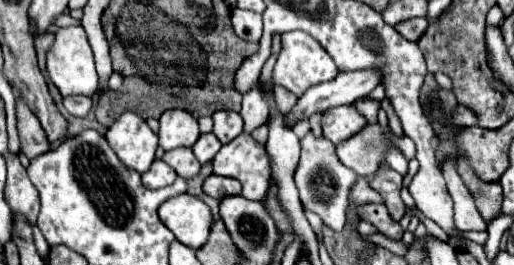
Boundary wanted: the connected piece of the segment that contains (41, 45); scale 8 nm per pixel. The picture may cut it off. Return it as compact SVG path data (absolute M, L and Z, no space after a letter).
M46 33L42 36L36 36L34 38L34 47L37 54L38 66L41 72L45 71L46 68L46 54L54 43L55 36L53 33Z

